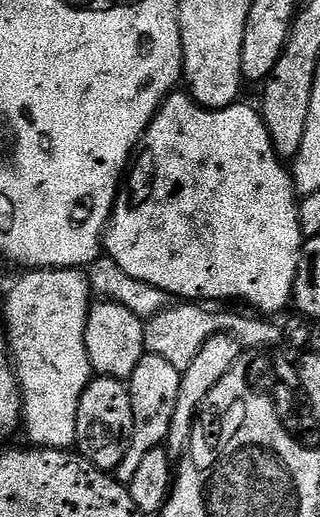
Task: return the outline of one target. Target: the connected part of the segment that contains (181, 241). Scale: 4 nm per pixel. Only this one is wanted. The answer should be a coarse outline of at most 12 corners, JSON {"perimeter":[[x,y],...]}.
{"perimeter":[[174,92],[103,250],[277,316],[299,195],[256,109]]}

